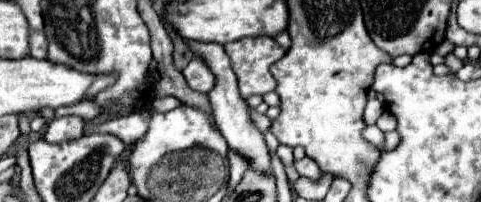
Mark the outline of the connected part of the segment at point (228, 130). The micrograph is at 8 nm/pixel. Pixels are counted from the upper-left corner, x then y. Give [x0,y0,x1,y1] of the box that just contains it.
[188,42,272,174]

